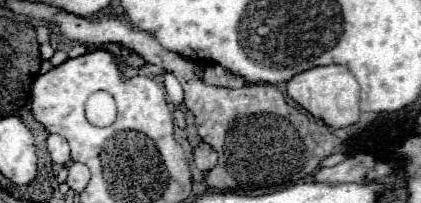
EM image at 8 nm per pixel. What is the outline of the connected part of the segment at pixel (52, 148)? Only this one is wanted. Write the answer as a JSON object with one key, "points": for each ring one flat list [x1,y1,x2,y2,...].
{"points":[[49,134,49,138,47,138,47,150,49,150,53,162,57,162,57,164,67,164,71,160,71,156,69,156,69,144,59,134]]}

